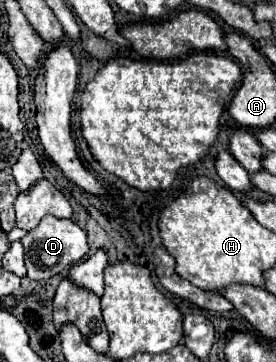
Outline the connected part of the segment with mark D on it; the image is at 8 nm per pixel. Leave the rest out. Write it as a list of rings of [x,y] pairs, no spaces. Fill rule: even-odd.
[[[44,216],[42,222],[34,230],[30,230],[20,242],[24,244],[24,260],[28,268],[28,278],[32,280],[46,280],[54,274],[60,274],[70,264],[80,262],[88,252],[86,232],[76,226],[70,218]]]

